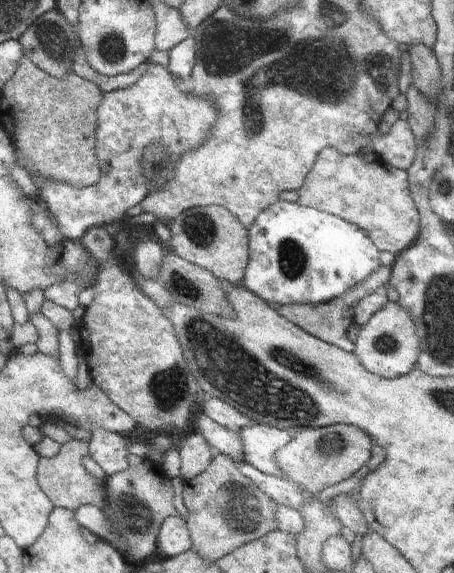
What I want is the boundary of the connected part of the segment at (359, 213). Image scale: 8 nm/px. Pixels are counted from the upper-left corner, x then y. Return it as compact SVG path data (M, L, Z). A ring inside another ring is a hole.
M324 148L319 151L297 194L297 204L339 216L359 226L381 252L385 250L397 256L410 248L419 234L419 212L411 198L409 174L377 158L367 162L357 153L341 154L335 148Z

